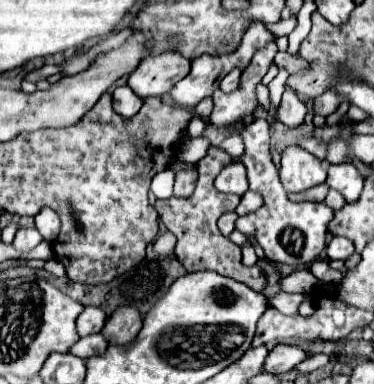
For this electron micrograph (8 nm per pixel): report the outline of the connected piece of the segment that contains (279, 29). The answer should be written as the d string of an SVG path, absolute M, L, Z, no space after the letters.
M290 16L288 20L280 20L280 22L272 24L272 26L264 24L264 26L266 26L268 30L272 30L272 34L276 34L276 38L280 38L280 36L288 36L288 34L294 30L294 26L296 26L296 18Z

